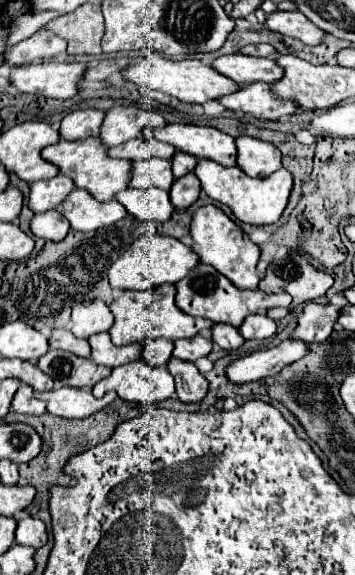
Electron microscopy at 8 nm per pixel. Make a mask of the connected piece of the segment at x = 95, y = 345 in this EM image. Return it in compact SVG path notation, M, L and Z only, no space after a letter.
M108 332L94 334L88 338L88 342L92 346L90 358L102 366L116 368L116 366L122 366L122 364L142 358L142 344L140 342L134 342L128 346L114 346Z

